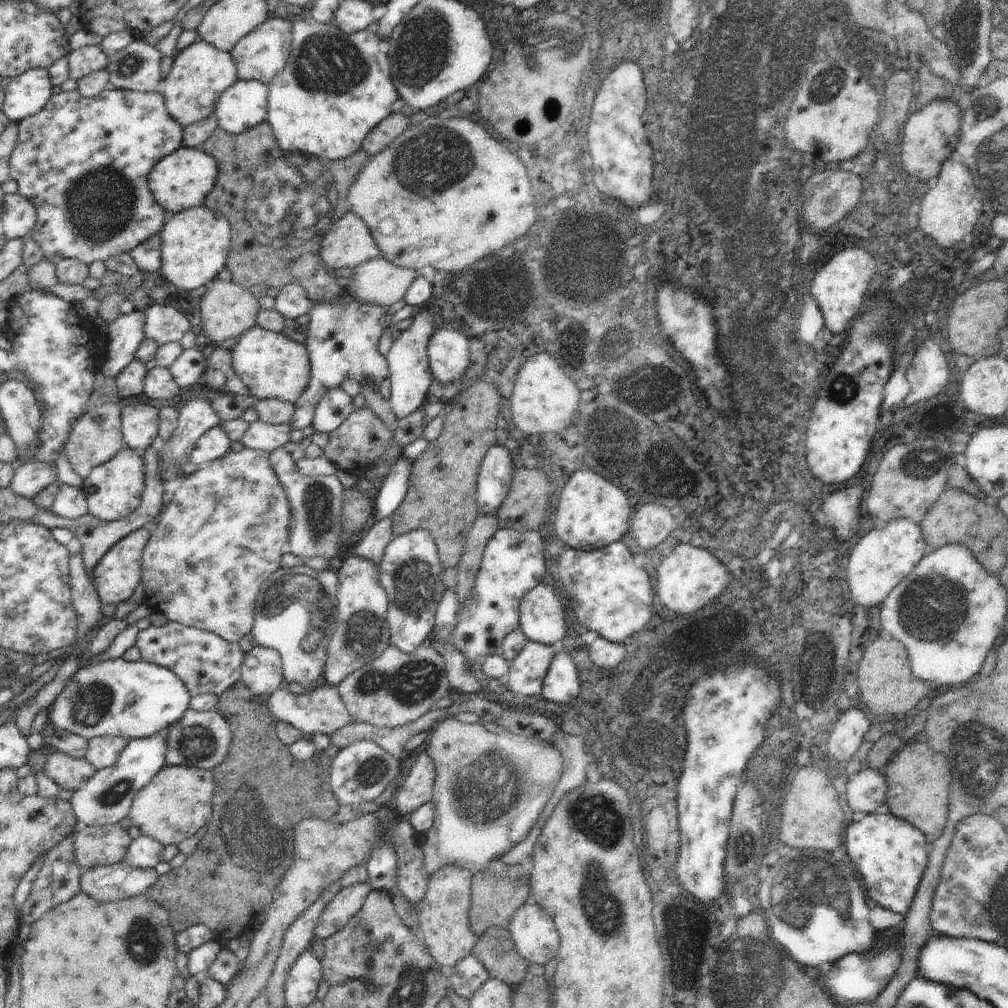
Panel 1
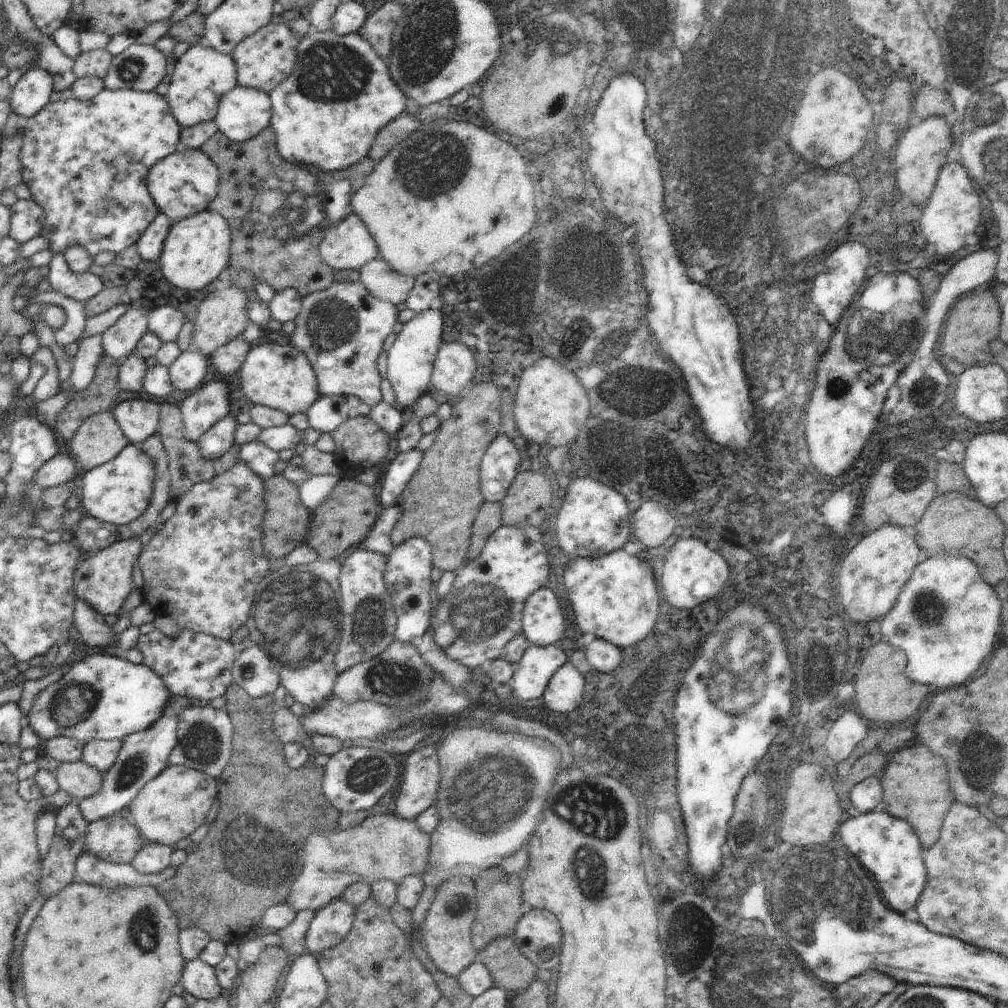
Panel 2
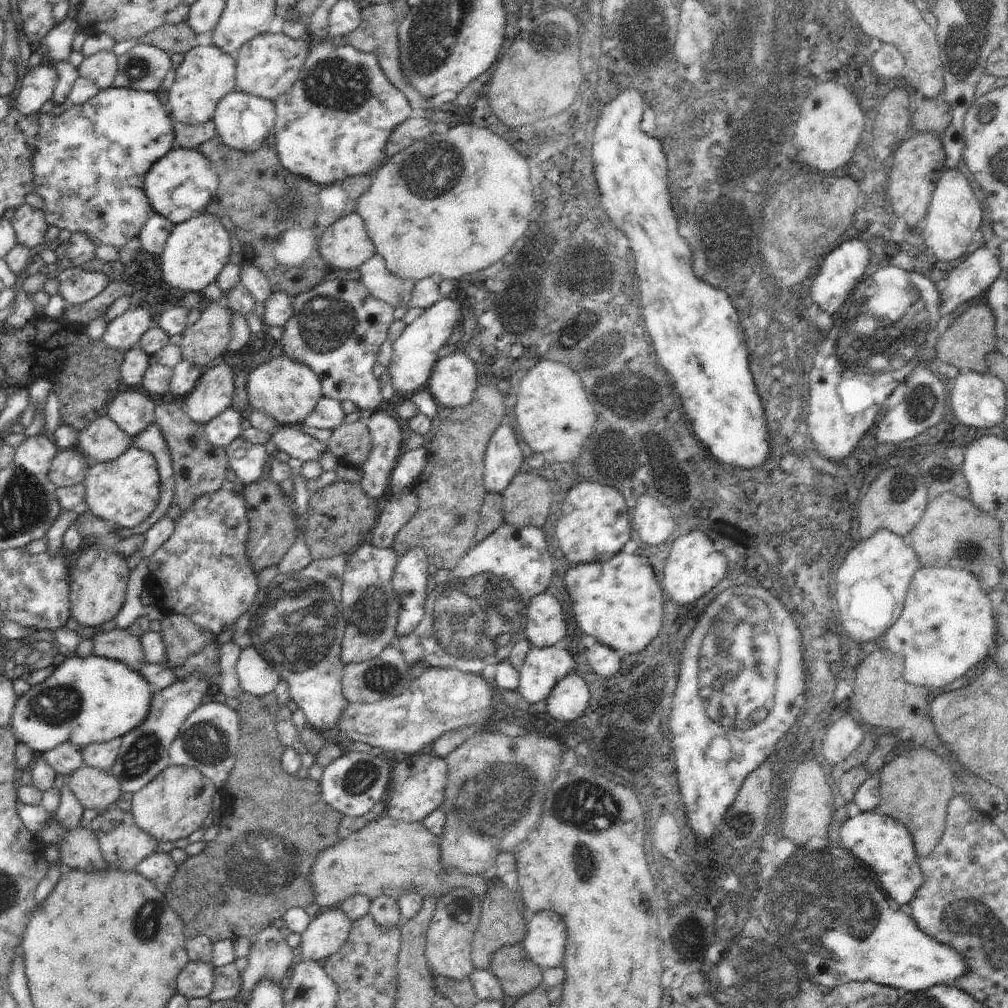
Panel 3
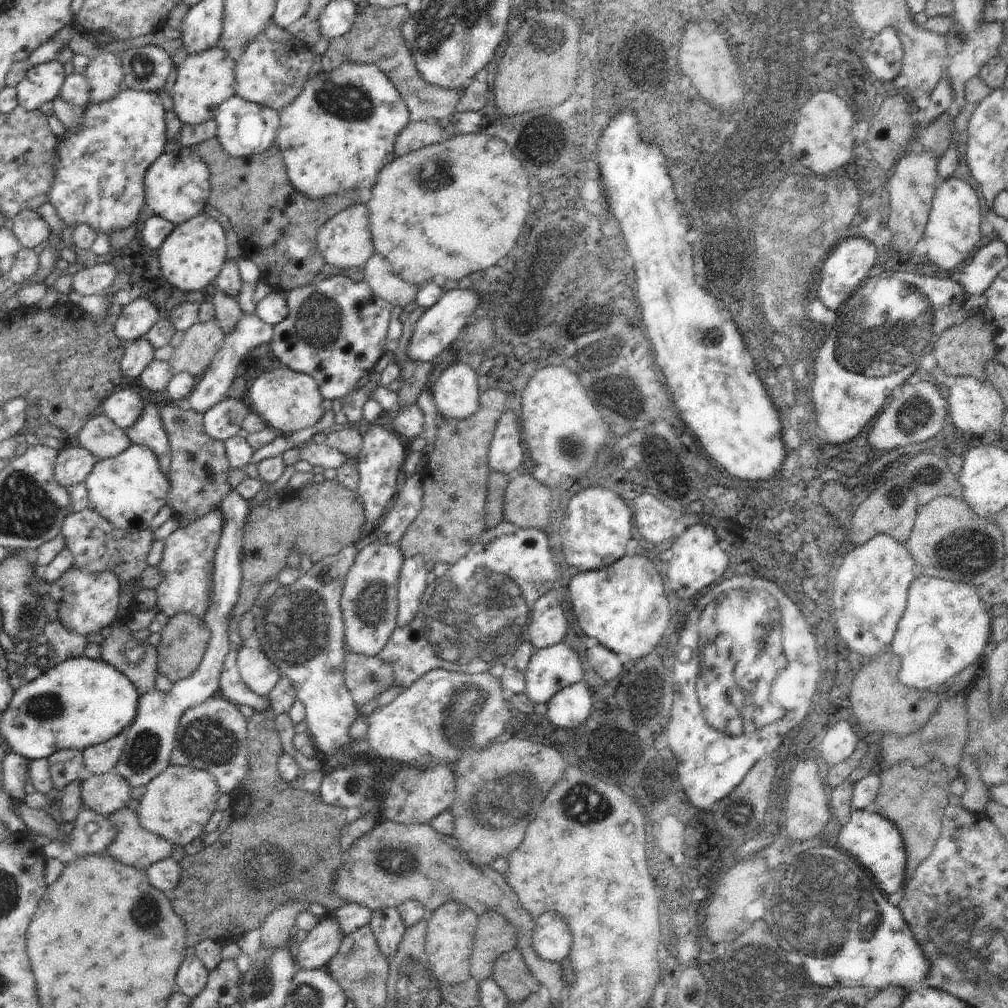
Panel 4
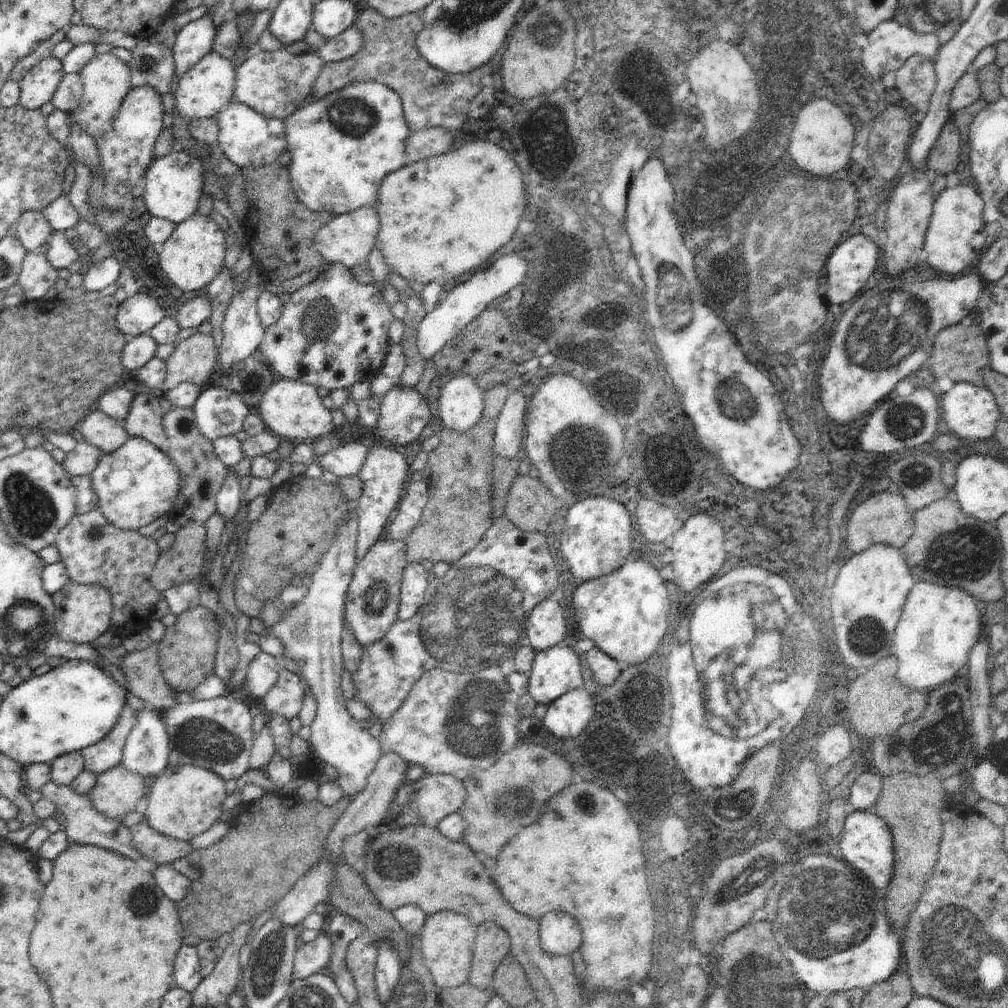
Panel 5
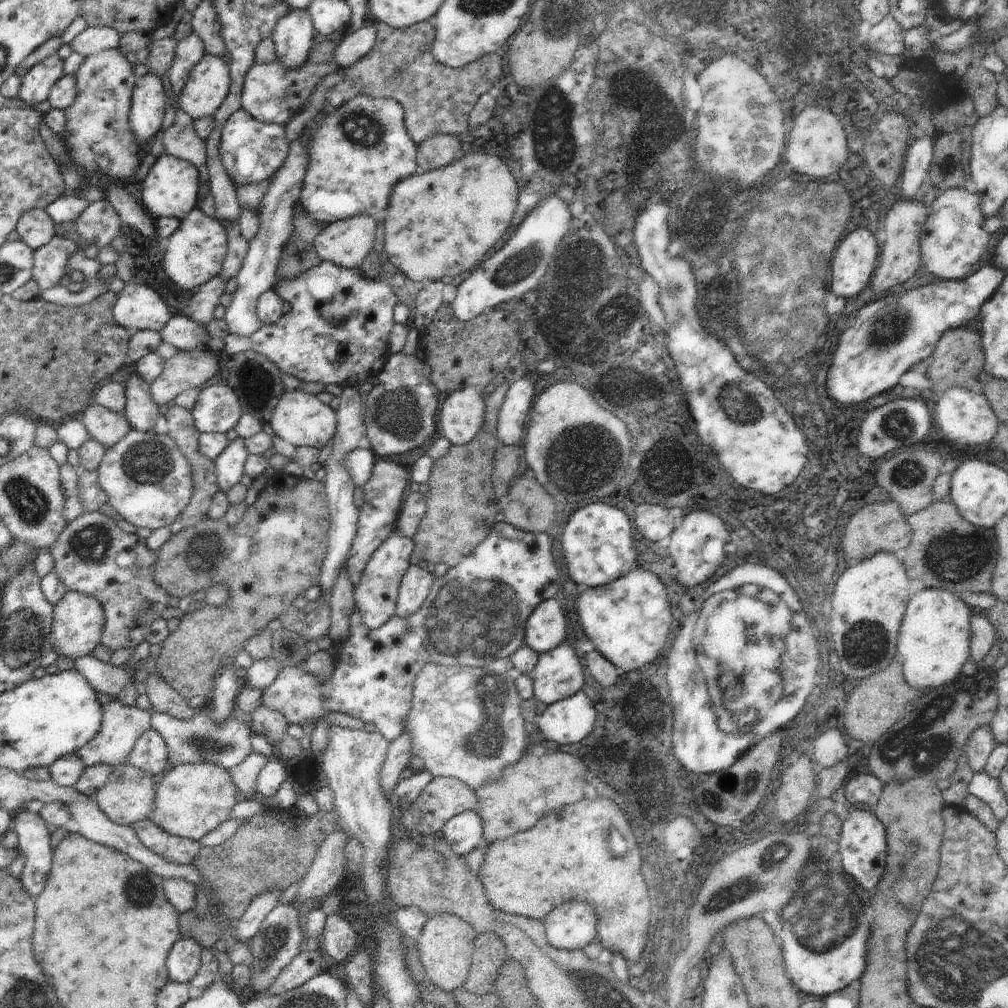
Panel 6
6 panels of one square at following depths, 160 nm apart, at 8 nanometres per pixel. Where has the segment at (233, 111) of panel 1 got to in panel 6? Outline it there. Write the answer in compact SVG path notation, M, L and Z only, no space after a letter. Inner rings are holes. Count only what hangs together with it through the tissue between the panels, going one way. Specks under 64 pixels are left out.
M238 109L221 130L219 144L222 164L235 187L255 185L270 179L286 160L289 144L285 125L256 120L244 109Z

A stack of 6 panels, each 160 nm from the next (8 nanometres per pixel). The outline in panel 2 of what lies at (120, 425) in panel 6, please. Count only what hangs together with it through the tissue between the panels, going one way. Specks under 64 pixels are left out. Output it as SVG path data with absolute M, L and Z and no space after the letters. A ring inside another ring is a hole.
M112 408L86 418L70 441L78 477L113 460L129 444Z

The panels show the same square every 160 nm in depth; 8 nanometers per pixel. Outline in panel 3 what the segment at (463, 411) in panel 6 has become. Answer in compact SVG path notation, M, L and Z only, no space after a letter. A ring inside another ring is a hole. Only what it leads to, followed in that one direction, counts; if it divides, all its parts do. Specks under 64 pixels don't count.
M457 350L439 359L434 365L425 389L442 413L468 406L473 399L477 381L477 365L466 352Z

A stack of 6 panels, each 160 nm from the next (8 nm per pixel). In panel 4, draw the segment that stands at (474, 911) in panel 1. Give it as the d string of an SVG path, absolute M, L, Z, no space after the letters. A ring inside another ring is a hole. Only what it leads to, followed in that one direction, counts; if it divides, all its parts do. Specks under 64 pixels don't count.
M490 909L479 917L469 973L479 983L491 976L495 962L517 943L515 928L504 915Z

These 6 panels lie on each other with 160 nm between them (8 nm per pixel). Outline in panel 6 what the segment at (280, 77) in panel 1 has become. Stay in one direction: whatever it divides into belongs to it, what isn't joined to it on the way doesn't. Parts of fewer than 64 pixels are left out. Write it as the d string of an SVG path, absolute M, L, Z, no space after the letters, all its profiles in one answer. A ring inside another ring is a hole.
M366 95L355 96L352 100L344 103L340 108L329 109L319 123L313 128L313 138L309 139L311 144L309 150L309 165L303 180L303 187L301 190L301 199L299 200L299 208L310 215L312 220L318 220L318 222L324 222L327 225L332 224L340 219L350 218L357 214L366 213L377 218L379 214L386 212L389 200L393 191L393 188L405 178L417 174L417 144L413 141L413 138L408 134L405 127L405 110L402 104L397 100L379 99L369 97Z

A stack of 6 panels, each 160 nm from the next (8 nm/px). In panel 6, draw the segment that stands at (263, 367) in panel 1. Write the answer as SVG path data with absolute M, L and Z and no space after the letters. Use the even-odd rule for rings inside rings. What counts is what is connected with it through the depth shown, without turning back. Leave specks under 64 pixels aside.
M285 390L273 410L266 428L272 434L280 435L282 440L298 447L312 447L319 451L330 442L337 431L337 416L330 405L325 405L314 395L301 391Z

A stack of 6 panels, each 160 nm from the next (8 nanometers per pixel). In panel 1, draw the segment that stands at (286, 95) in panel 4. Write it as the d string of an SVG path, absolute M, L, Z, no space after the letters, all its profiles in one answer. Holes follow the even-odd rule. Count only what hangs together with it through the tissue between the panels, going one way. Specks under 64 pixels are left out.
M285 18L266 19L260 26L241 38L230 54L235 60L237 78L241 81L254 79L269 84L271 80L284 70L292 44L293 23Z

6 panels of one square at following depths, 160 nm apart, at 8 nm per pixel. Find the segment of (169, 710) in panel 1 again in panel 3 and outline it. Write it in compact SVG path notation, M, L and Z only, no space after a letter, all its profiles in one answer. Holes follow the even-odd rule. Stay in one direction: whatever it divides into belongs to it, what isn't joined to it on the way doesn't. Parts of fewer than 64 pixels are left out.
M94 654L86 658L71 656L56 667L43 682L31 686L19 696L10 726L18 742L26 745L36 756L65 742L77 744L83 749L94 743L105 743L113 738L123 737L134 730L148 716L154 694L149 690L148 681L140 673L130 670L123 662Z

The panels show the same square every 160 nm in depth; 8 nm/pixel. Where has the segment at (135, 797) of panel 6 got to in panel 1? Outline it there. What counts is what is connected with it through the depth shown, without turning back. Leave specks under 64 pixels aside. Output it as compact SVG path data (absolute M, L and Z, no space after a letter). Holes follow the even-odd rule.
M48 748L46 751L47 762L43 771L57 782L61 789L77 791L97 771L85 757L77 759Z

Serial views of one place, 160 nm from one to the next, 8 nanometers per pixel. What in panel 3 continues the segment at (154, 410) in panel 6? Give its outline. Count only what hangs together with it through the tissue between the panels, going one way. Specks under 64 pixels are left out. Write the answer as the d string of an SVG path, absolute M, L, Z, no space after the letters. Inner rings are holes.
M156 422L150 423L142 432L131 437L131 439L133 440L134 446L151 452L154 455L161 482L161 493L156 508L142 524L138 524L133 529L116 529L116 532L122 538L145 534L156 522L167 515L168 508L172 505L171 502L175 493L173 460L167 441L161 432L160 425Z

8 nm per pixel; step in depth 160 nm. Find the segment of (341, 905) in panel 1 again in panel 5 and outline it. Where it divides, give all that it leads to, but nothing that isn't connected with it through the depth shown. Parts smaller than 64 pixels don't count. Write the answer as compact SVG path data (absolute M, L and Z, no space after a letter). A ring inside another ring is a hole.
M321 931L315 940L302 943L297 947L295 954L291 974L292 982L320 973L330 961L332 953L331 938L324 931Z

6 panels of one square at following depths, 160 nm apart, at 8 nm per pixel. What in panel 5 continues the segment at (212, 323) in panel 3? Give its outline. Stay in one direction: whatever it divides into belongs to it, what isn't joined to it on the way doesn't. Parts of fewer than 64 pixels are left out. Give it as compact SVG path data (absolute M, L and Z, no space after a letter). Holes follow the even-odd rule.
M196 333L181 341L166 360L166 376L160 386L163 394L184 381L207 386L210 376L218 372L218 346L212 335Z

